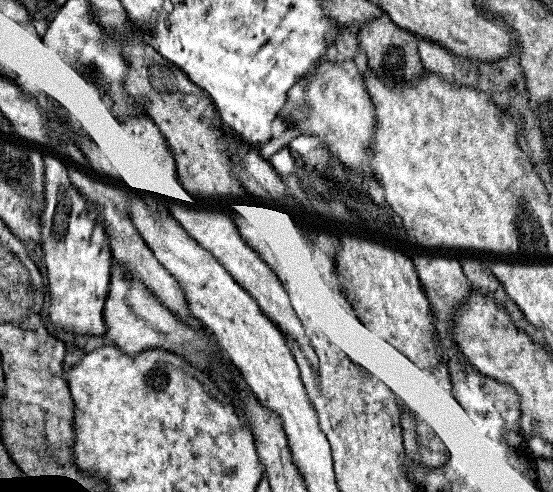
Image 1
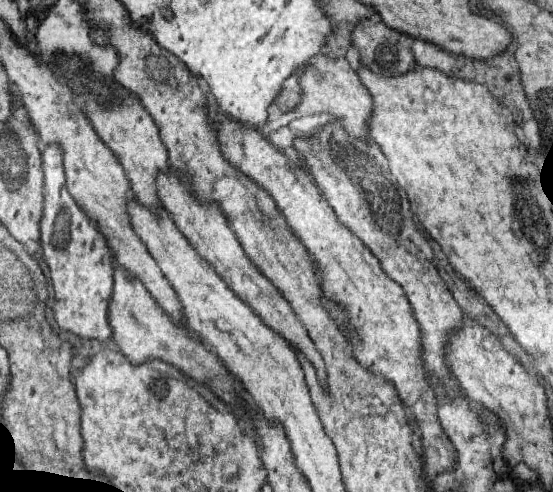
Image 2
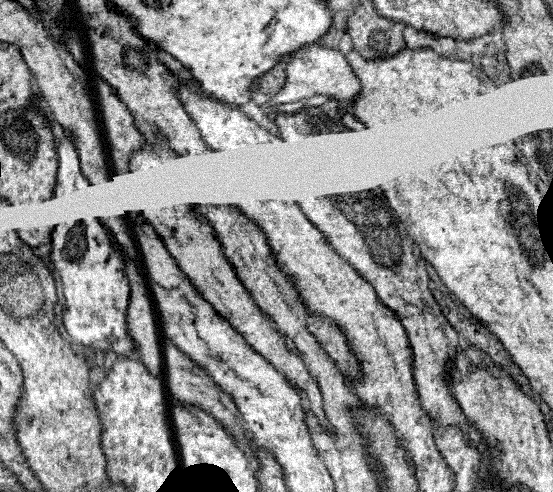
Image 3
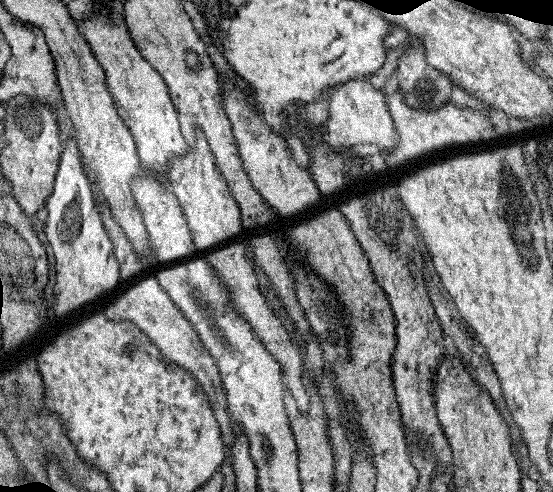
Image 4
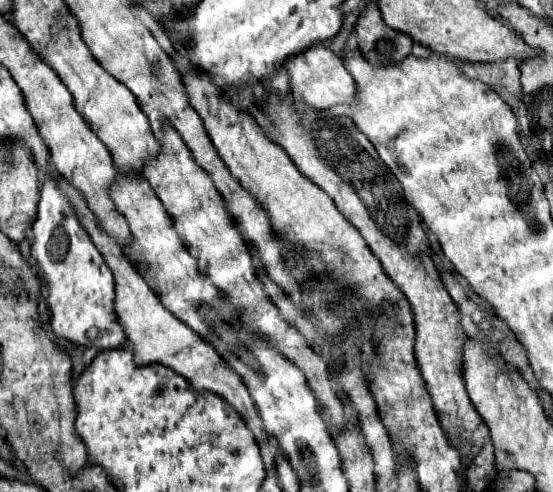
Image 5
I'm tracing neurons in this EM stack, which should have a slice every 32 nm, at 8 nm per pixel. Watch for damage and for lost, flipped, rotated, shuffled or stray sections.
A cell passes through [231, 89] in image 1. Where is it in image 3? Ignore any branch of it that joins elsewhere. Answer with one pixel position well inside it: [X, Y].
[227, 18]

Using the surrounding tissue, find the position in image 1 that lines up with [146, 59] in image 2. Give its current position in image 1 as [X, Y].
[149, 68]

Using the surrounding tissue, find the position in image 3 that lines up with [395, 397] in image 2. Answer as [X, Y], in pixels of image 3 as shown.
[392, 424]

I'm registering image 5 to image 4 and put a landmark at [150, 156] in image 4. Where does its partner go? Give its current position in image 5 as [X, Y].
[128, 165]

